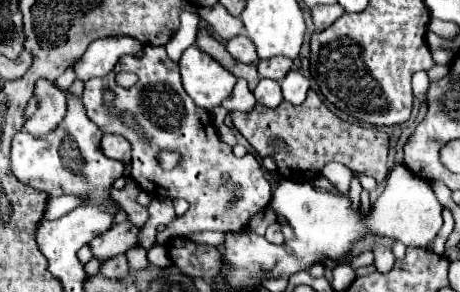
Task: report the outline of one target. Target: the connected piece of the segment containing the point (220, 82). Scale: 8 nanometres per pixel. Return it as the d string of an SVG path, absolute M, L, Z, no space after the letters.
M195 45L187 47L179 59L183 87L197 107L213 109L221 105L233 91L237 81L227 69L223 69L213 57L199 51Z

